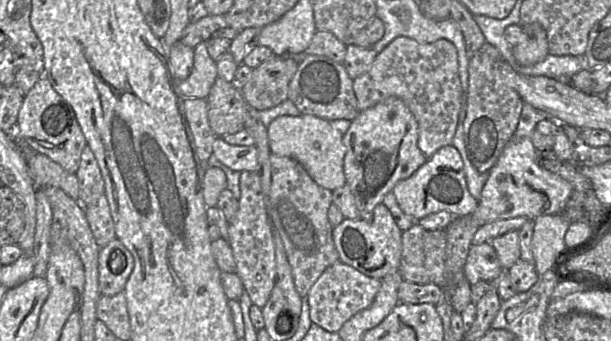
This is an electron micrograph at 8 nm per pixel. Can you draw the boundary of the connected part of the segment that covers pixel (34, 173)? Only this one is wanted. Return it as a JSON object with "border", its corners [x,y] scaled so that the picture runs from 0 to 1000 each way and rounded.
{"border":[[[54,449],[44,457],[44,487],[57,548],[90,545],[121,587],[129,587],[129,534],[123,507],[113,507],[75,455]]]}

